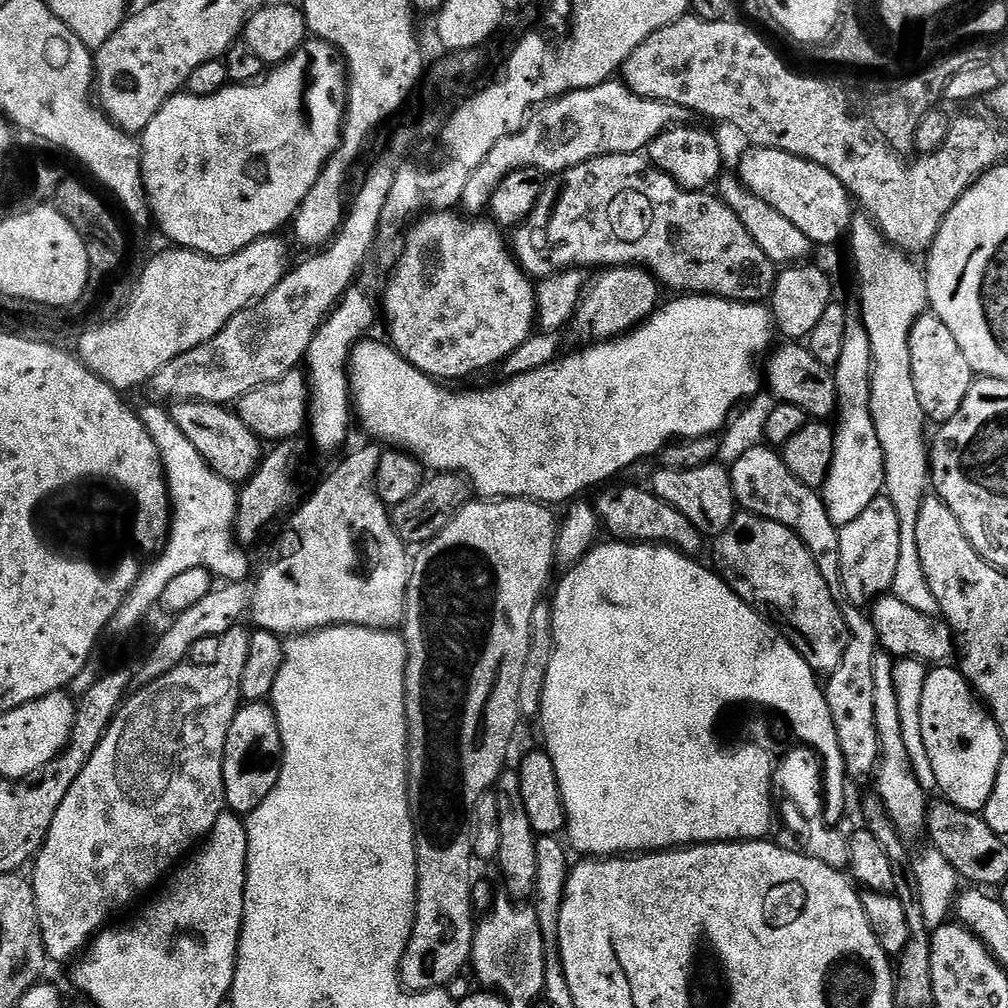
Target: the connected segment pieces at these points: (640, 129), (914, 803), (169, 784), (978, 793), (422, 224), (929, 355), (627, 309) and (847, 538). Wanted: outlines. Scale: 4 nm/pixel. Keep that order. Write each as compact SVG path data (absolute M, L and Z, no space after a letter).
M616 78L593 88L573 88L548 101L533 120L531 117L519 132L502 138L486 158L482 158L482 164L466 181L460 200L463 211L483 213L480 211L489 207L494 190L510 172L523 173L524 168L537 168L540 172L563 174L599 156L643 153L648 144L669 127L668 112L669 105L634 94Z
M878 658L874 662L874 726L878 728L880 743L880 763L876 765L874 773L874 781L876 780L874 792L884 803L884 809L892 819L896 831L905 841L913 842L912 840L918 839L919 836L923 837L928 827L930 796L918 786L910 766L909 755L906 754L905 742L901 735L898 698L892 678L893 665L893 661L888 658Z
M233 626L229 628L225 636L220 637L218 658L210 666L198 666L191 662L185 662L164 676L155 677L149 684L137 687L137 692L135 689L125 699L117 710L116 717L108 723L104 737L100 739L98 750L94 750L94 754L86 762L82 774L78 774L74 786L70 786L66 798L62 798L62 804L58 806L58 810L50 822L48 837L44 840L40 851L36 853L34 863L31 865L32 872L30 871L40 933L44 943L44 955L49 961L68 960L71 956L79 957L89 947L93 937L111 921L108 919L115 912L120 912L127 904L134 903L143 892L150 891L156 883L159 885L185 859L186 854L191 853L194 846L199 845L207 837L208 833L212 831L214 822L218 822L218 818L225 812L222 762L224 761L226 734L236 716L236 709L242 704L240 679L246 670L246 658L250 654L250 642L252 641L249 629L240 627L244 626Z
M936 666L927 673L925 678L925 685L922 689L921 702L921 722L922 722L922 742L926 744L926 751L930 756L930 763L934 766L934 778L938 778L938 792L947 803L953 804L954 807L959 808L962 812L974 812L977 814L983 813L984 807L990 801L991 791L994 790L995 779L998 776L999 763L1006 753L1006 741L1002 738L1002 734L996 725L996 719L988 711L987 707L978 699L975 692L972 691L972 685L964 676L963 672L957 670L955 667L944 668L948 666Z
M452 210L429 211L421 215L407 229L408 237L404 240L404 249L400 252L400 261L384 288L384 300L382 296L382 316L388 319L388 336L391 347L396 349L397 354L406 362L410 362L418 370L422 370L437 382L452 382L448 380L464 380L475 372L484 372L487 368L503 365L512 352L518 350L528 339L534 335L536 324L536 290L533 281L521 270L517 264L515 255L510 251L506 243L506 236L503 231L491 219L465 218L463 215L455 216L457 213Z
M925 314L914 322L910 334L910 374L914 378L914 391L918 393L918 406L922 406L925 417L931 423L933 420L933 425L946 423L962 410L962 402L966 402L966 394L970 394L974 373L946 322L934 314Z
M608 266L600 274L593 284L591 281L587 285L574 317L577 330L584 336L593 336L591 339L596 342L623 336L639 328L656 311L662 293L656 277L640 266Z
M877 498L865 512L854 522L840 528L838 550L842 550L842 586L846 586L846 594L852 604L871 605L873 600L891 593L894 574L898 566L900 522L894 506L887 498Z

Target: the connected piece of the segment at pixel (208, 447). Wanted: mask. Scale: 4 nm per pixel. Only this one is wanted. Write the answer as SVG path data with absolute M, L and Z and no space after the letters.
M198 400L176 402L173 405L170 411L174 422L178 424L178 430L186 434L186 439L193 444L194 450L198 450L198 454L202 454L210 470L229 480L233 486L243 485L256 475L262 459L262 441L249 430L231 407L222 404L201 404Z

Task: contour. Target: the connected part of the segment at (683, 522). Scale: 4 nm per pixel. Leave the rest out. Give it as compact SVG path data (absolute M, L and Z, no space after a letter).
M616 486L605 487L599 493L601 496L594 500L594 507L597 516L600 517L601 525L616 535L613 537L637 544L659 542L685 554L696 554L696 551L706 544L705 537L700 535L700 531L690 522L690 518L678 514L678 510L674 510L674 506L661 500L655 491L647 492L644 488L612 487Z

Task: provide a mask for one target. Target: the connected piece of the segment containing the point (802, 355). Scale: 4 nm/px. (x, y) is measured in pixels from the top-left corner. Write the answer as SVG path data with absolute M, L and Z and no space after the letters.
M784 342L781 345L781 348L776 346L771 349L767 357L768 365L762 368L766 388L772 391L773 401L792 404L808 418L835 417L838 412L838 390L833 369L822 366L822 362L818 362L818 358L814 358L812 351L803 343Z

